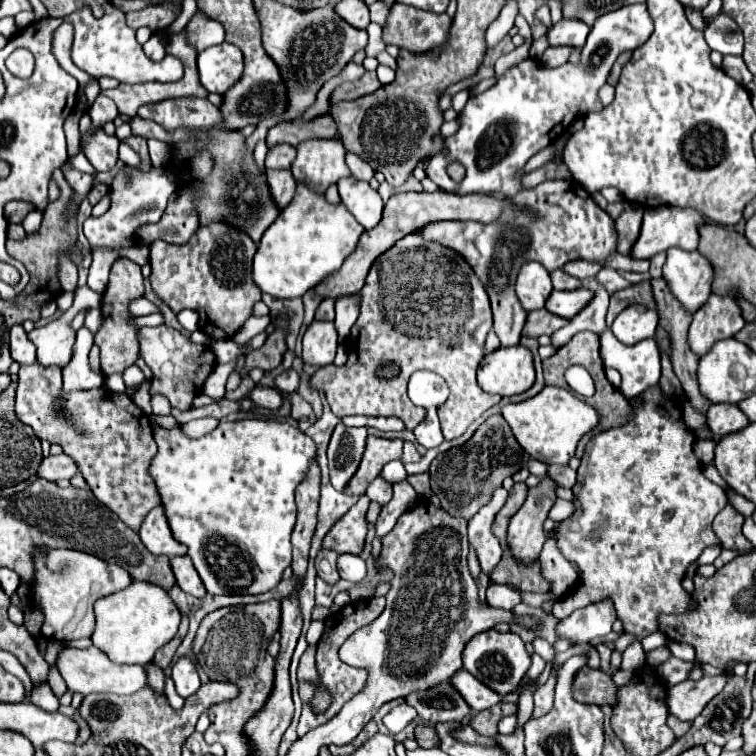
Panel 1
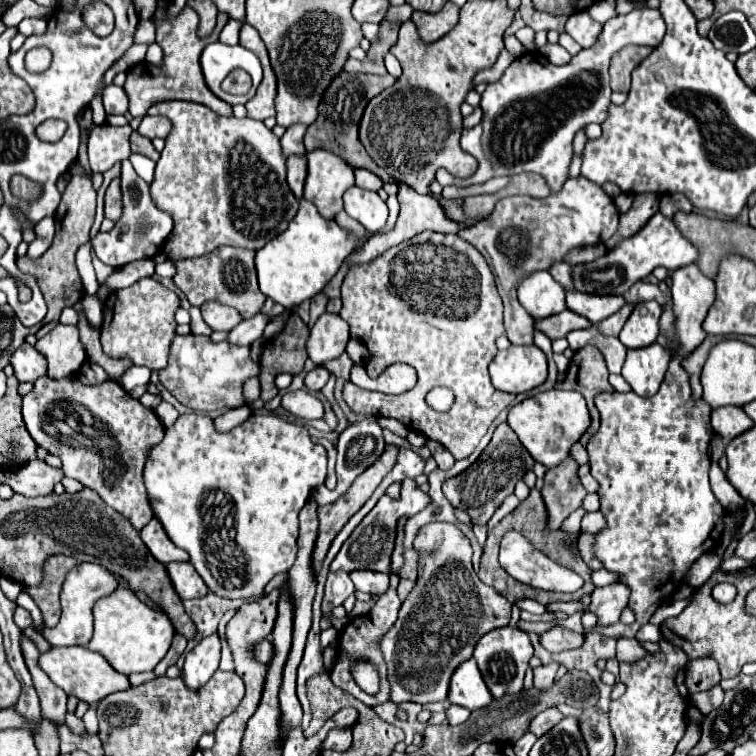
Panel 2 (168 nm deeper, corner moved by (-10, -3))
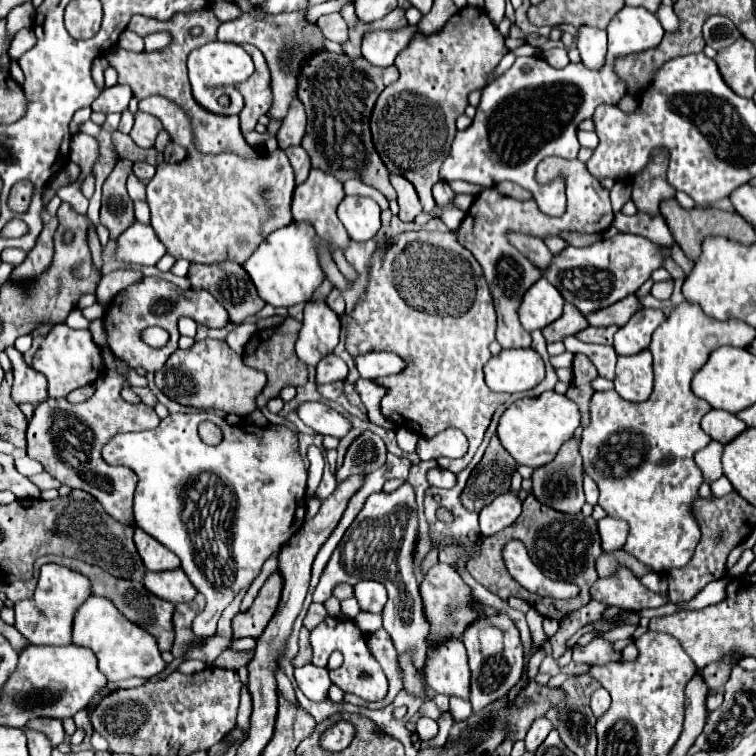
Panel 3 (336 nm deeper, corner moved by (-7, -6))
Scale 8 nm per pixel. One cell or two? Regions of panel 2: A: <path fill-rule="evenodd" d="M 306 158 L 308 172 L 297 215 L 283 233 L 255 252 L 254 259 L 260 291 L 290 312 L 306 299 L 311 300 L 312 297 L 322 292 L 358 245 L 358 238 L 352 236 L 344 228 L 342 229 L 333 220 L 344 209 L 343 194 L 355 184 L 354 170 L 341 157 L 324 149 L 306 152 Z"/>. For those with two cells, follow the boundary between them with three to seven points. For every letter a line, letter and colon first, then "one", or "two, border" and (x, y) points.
A: two, border (301, 198), (308, 200), (324, 218), (332, 220)

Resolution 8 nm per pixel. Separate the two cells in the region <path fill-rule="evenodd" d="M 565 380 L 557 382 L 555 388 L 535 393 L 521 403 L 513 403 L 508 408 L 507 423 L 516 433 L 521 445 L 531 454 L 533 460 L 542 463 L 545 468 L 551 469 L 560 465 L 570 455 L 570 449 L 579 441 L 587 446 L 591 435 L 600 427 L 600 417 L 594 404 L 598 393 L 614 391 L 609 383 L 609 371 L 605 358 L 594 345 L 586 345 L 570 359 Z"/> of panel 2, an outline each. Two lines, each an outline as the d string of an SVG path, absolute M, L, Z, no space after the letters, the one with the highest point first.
M586 345L574 351L570 360L565 380L557 382L555 388L579 392L584 397L590 415L590 425L579 438L579 442L587 446L591 435L600 427L600 417L594 398L598 393L612 392L614 389L608 381L610 373L605 358L594 345Z
M553 388L544 393L535 393L521 403L513 403L507 409L507 423L516 433L521 445L531 454L533 460L551 469L560 465L570 455L570 449L579 441L590 425L590 415L581 393Z

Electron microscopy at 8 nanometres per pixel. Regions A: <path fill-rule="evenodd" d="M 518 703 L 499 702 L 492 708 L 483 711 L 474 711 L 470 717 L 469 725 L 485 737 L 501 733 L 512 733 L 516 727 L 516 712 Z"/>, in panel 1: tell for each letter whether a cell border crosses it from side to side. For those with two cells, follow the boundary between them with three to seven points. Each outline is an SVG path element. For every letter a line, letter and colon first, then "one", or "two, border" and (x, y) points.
A: two, border (515, 715), (504, 715), (497, 723), (496, 728), (498, 732)

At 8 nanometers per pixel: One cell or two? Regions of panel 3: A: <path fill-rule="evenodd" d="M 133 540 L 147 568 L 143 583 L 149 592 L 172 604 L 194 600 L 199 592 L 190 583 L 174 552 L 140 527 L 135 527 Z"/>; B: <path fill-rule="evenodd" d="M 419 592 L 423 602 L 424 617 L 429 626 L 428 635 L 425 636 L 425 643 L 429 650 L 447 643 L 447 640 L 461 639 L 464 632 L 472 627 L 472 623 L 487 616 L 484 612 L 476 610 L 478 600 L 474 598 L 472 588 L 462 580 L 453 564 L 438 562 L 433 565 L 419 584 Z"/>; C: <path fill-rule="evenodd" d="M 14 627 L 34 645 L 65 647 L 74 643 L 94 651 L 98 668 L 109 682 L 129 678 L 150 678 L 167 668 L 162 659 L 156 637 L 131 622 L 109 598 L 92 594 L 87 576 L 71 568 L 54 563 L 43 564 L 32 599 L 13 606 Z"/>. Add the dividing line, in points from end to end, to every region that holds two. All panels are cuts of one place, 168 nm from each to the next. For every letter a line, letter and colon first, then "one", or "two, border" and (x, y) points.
A: two, border (181, 567), (164, 569), (147, 571)
B: one
C: two, border (93, 595), (75, 612), (71, 630), (71, 640), (73, 642)

